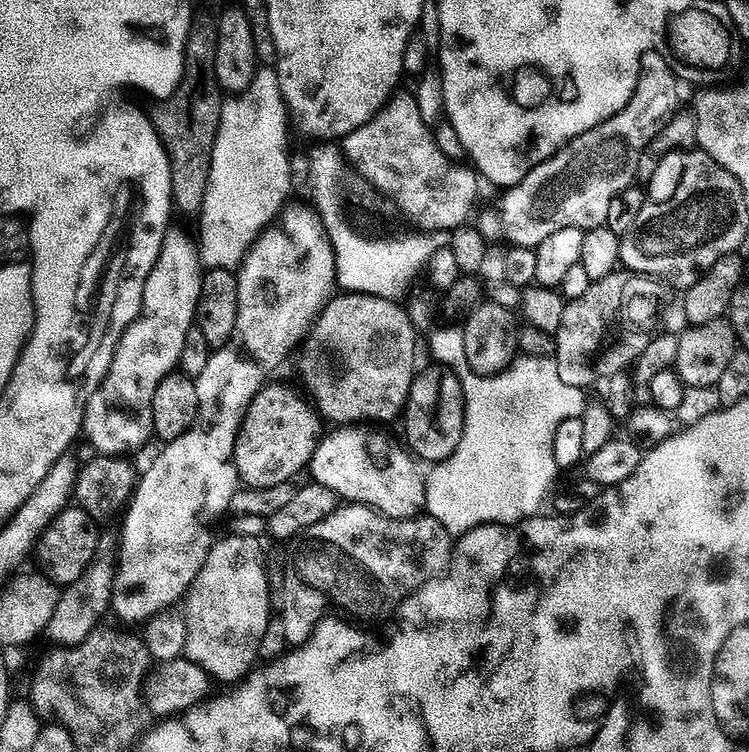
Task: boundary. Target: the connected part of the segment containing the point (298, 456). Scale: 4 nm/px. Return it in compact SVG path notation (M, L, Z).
M272 384L261 388L260 393L248 403L242 426L236 435L232 461L236 464L239 483L245 488L278 486L287 484L308 467L316 449L316 441L322 435L321 417L307 399L291 392L284 384Z

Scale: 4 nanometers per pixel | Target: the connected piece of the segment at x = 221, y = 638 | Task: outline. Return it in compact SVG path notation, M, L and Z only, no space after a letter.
M229 535L219 537L206 554L202 570L198 570L182 601L182 615L186 622L184 656L202 666L213 681L225 680L225 685L232 686L245 679L257 663L260 639L270 619L270 593L261 541Z

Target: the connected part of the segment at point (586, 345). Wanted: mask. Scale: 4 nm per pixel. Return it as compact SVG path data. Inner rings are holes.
M617 270L606 274L606 278L591 281L588 290L577 297L569 299L562 310L562 323L555 332L556 350L554 359L558 366L558 374L570 386L587 389L591 379L591 356L599 345L600 336L608 318L616 314L620 304L628 294L654 294L654 278L646 276L646 290L642 292L642 282L636 284L637 273L627 270ZM638 286L638 288L636 288ZM648 292L648 294L646 294Z

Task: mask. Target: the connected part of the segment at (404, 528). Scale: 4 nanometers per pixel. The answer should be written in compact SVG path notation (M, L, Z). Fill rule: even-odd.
M349 504L337 507L335 512L327 516L322 522L316 522L314 526L310 526L306 530L302 530L296 536L293 536L290 541L290 547L286 552L286 563L284 566L284 587L282 589L282 597L284 601L280 604L279 619L284 622L284 634L287 643L292 646L299 645L302 638L312 633L313 628L325 615L323 596L328 596L328 600L336 608L341 608L353 621L364 622L360 620L380 620L383 616L391 617L396 609L400 607L408 596L417 592L427 580L433 580L434 577L440 575L441 572L448 569L448 563L452 561L452 549L454 547L453 537L448 535L448 531L442 526L442 522L438 522L433 516L427 514L417 514L406 520L395 520L389 516L383 516L380 512L375 512L372 508L367 508L364 504Z

